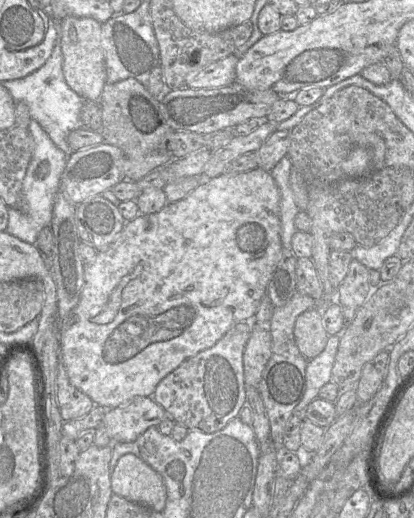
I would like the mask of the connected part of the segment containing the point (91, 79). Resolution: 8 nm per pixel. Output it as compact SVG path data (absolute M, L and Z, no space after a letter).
M68 16L60 21L63 74L67 85L84 100L98 101L106 83L102 24L92 18Z

